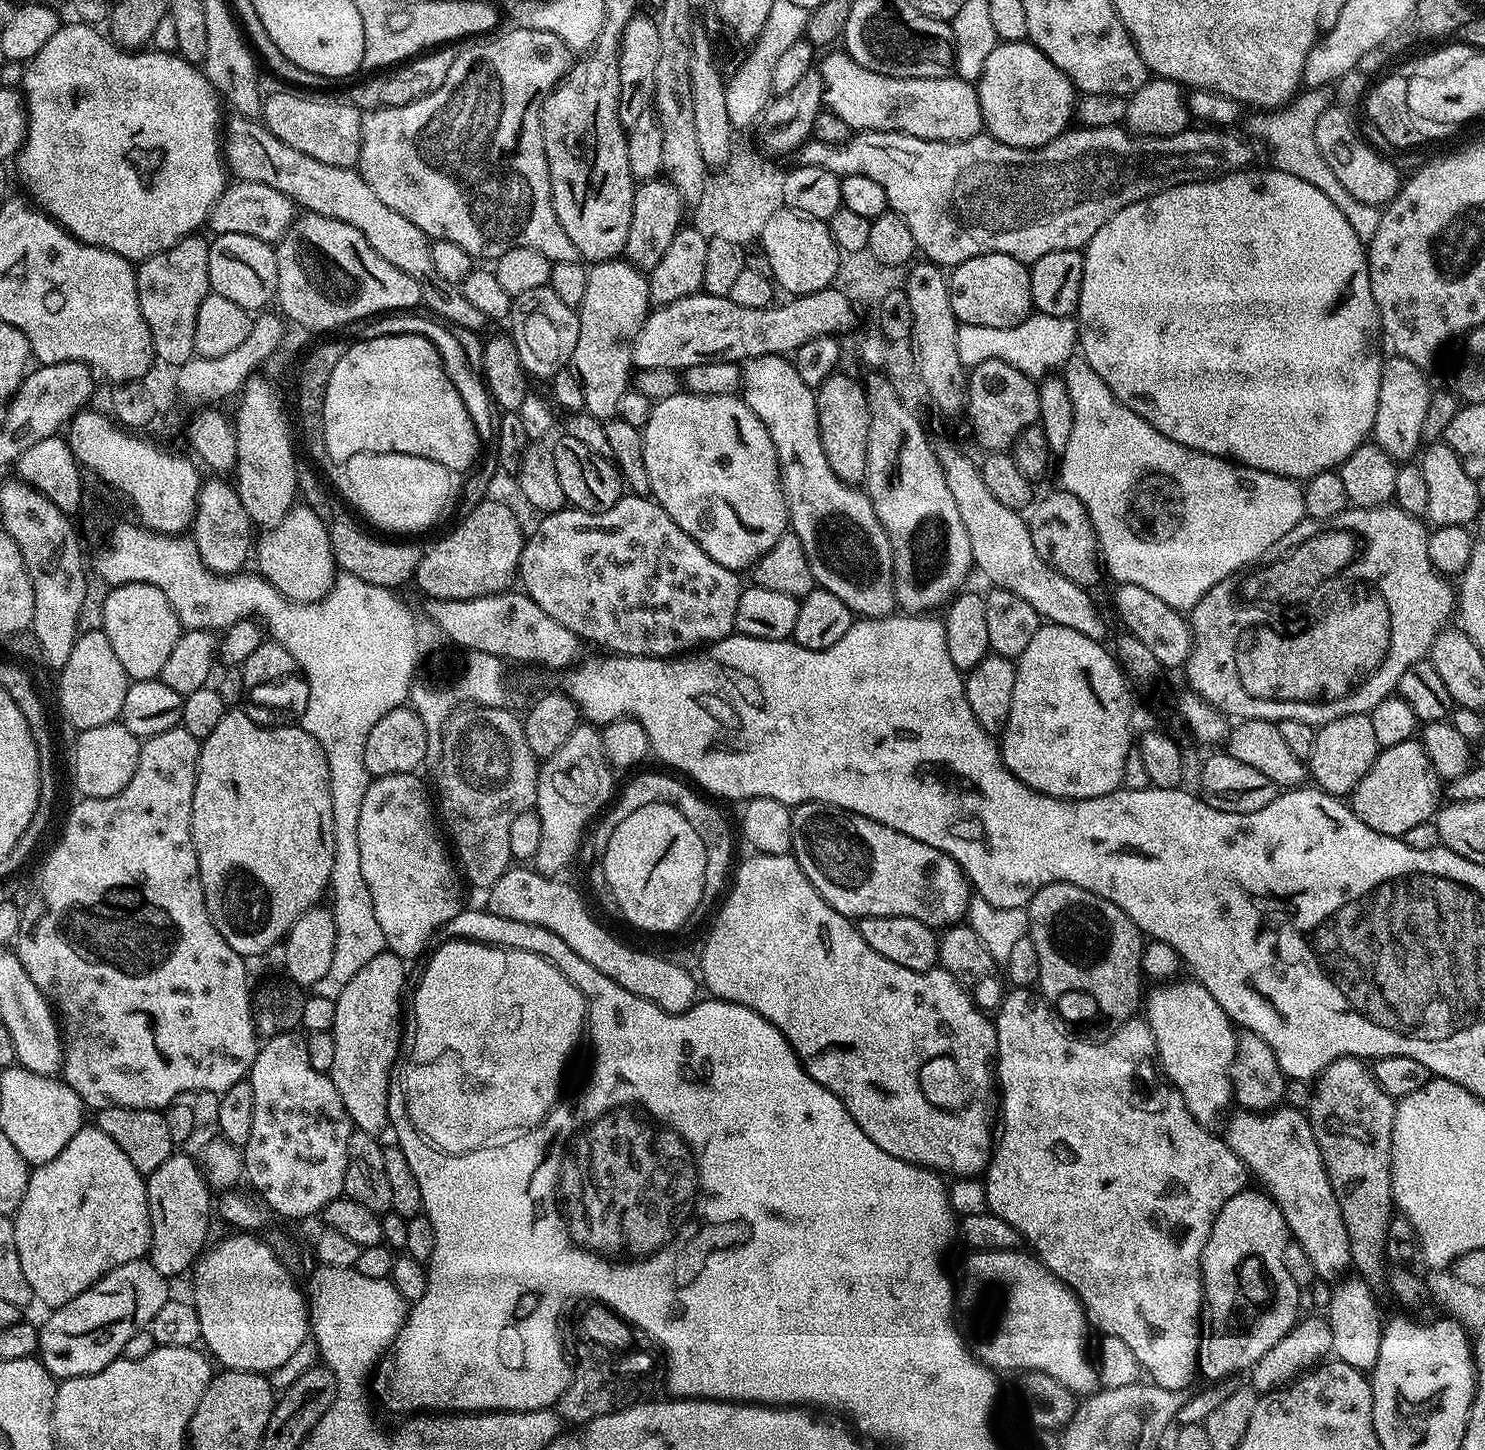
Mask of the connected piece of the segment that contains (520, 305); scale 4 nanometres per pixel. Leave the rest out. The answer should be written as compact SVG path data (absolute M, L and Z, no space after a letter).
M545 286L538 290L526 290L526 294L514 297L511 324L512 341L514 346L518 346L518 358L522 358L522 366L529 377L550 378L555 372L569 367L574 346L578 346L580 317L577 309L566 306L552 288Z

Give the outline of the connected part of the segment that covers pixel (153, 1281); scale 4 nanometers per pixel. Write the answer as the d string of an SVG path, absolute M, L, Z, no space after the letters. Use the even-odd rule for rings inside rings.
M147 1258L126 1262L126 1266L110 1270L101 1280L94 1282L94 1286L82 1290L78 1298L55 1309L49 1315L52 1317L44 1325L42 1323L39 1325L40 1363L57 1381L98 1374L98 1370L110 1366L110 1362L121 1359L126 1342L130 1342L130 1338L134 1338L136 1332L147 1329L154 1314L162 1310L162 1306L170 1299L168 1284L169 1281L162 1274L158 1274L158 1270L154 1270L154 1266Z

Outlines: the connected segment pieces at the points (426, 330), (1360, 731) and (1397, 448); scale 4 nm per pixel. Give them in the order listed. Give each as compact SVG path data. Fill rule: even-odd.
M384 314L379 319L372 318L367 322L352 320L346 325L346 332L352 335L353 341L373 340L376 336L424 336L438 350L438 354L444 363L446 374L458 394L462 398L462 406L466 406L466 414L470 414L470 422L477 433L491 433L494 428L494 405L492 397L488 394L488 385L484 383L481 373L466 362L466 350L458 346L458 338L454 338L451 327L445 326L439 319L424 316L412 316L416 314Z
M1350 714L1334 718L1316 728L1314 754L1310 761L1310 780L1317 788L1332 796L1347 797L1362 782L1366 770L1376 760L1381 746L1374 738L1374 722L1368 714Z
M1392 354L1389 357L1380 365L1378 414L1374 418L1372 436L1376 447L1381 448L1389 460L1408 462L1417 455L1424 440L1426 410L1430 406L1433 389L1428 388L1425 369L1414 366L1414 362L1401 356Z

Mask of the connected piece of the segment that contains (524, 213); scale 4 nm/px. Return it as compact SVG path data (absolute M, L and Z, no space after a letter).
M509 27L501 36L493 35L491 38L480 38L469 48L460 48L454 58L454 66L446 74L446 82L438 86L430 94L410 102L406 106L394 106L383 108L373 112L365 112L362 116L362 146L360 147L360 162L358 171L361 178L390 206L390 210L398 210L402 218L414 222L418 230L422 230L432 240L449 240L457 246L462 246L466 254L470 254L480 262L494 262L506 250L511 248L533 248L553 264L558 262L574 262L580 260L578 250L570 238L566 238L566 230L558 222L552 205L552 191L550 190L550 174L548 173L548 151L544 148L544 131L540 125L540 111L544 105L544 99L551 94L553 88L563 80L569 68L574 63L574 56L570 49L564 45L558 34L550 34L546 30L522 29Z

